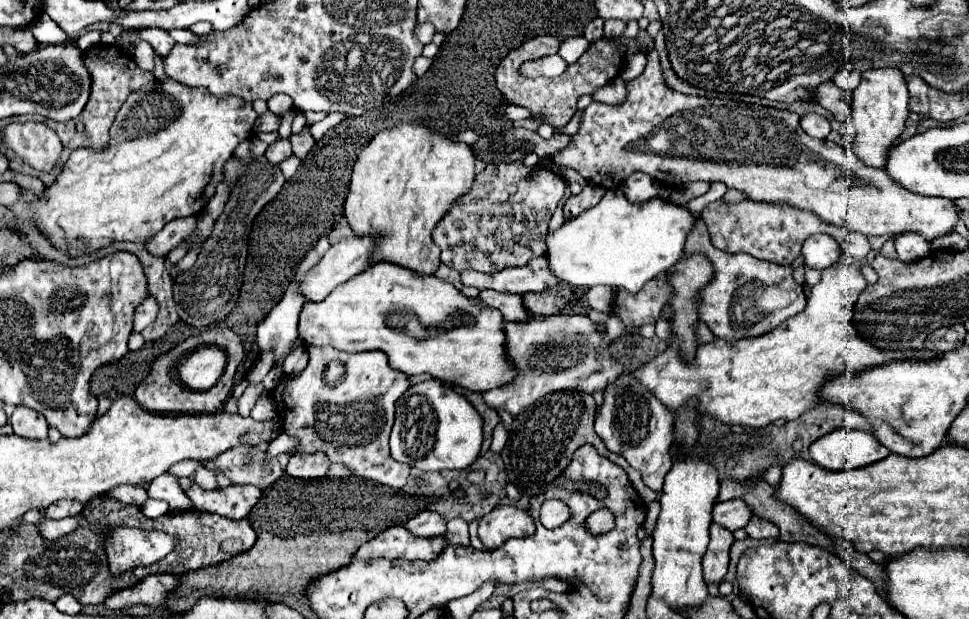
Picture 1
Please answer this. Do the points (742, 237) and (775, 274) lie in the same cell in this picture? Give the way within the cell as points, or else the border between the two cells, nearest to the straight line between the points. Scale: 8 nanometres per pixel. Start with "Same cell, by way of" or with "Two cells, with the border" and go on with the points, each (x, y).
Two cells, with the border (730, 253), (747, 253), (752, 255), (752, 257), (756, 257), (756, 259), (763, 259), (764, 261), (771, 261), (780, 265), (792, 264)

